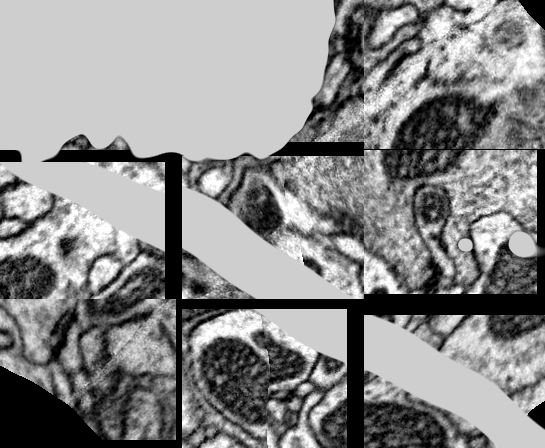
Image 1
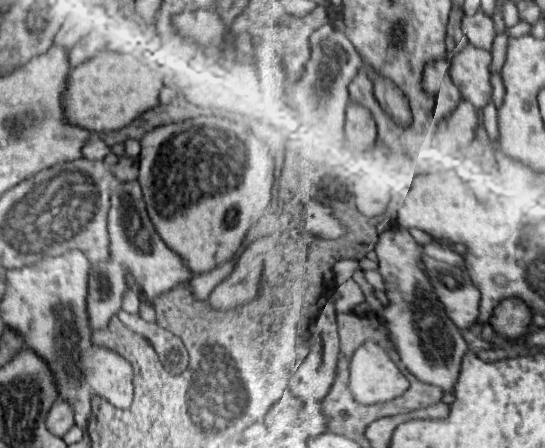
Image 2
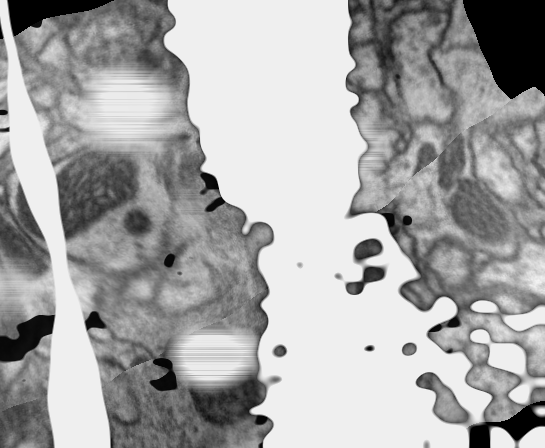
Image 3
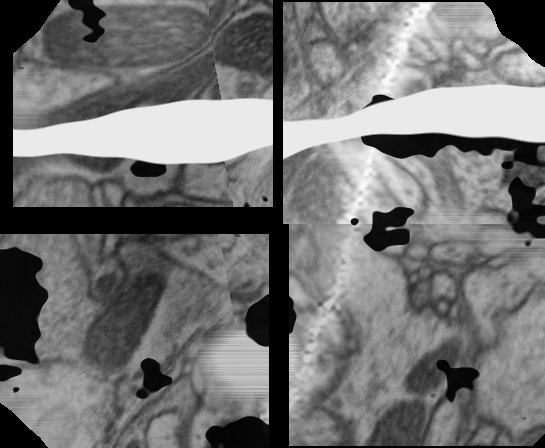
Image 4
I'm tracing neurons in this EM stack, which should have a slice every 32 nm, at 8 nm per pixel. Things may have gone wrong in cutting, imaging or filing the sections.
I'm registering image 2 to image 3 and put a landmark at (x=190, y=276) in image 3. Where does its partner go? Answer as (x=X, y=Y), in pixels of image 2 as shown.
(x=240, y=277)

